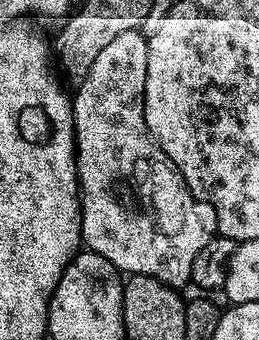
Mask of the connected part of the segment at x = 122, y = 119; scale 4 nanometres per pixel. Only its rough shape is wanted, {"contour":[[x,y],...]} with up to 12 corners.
{"contour":[[148,39],[74,90],[80,237],[187,287],[209,245],[144,123]]}

